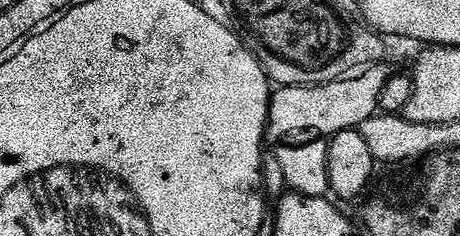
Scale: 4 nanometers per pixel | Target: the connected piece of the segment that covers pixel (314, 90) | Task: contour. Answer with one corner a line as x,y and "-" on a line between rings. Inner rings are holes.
384,63
375,64
346,76
344,80
332,80
326,84
290,84
278,87
269,98
269,122
265,125
266,141
277,146
286,139
284,136
293,136
296,132
313,132
309,134
331,138
352,128
360,129
367,122
367,118
378,115
385,83
391,77
390,70
385,67

